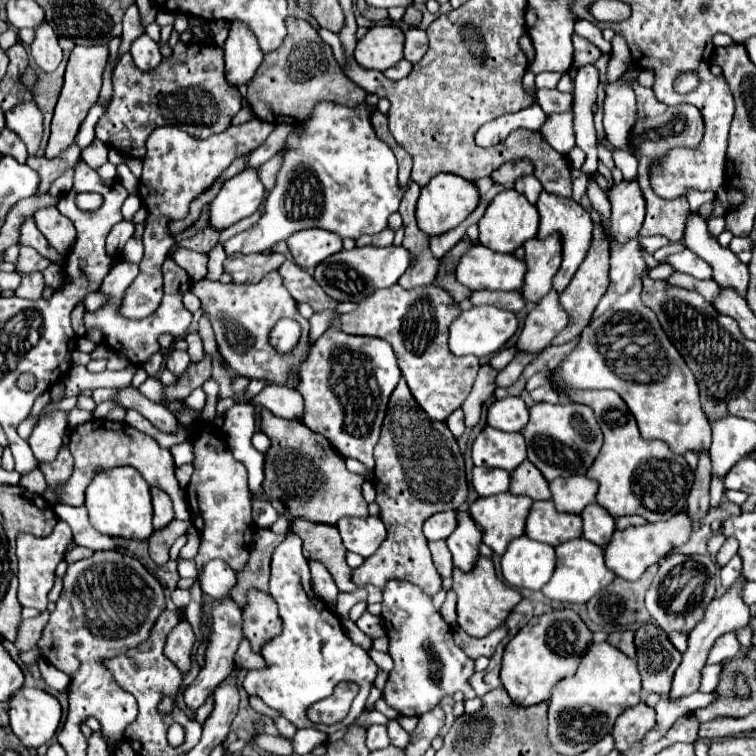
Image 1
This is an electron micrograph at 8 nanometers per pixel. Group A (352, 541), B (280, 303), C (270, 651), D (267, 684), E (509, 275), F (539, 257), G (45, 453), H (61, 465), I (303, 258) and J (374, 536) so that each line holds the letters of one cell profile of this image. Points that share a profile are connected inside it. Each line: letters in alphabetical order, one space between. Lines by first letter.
A J
B
C D
E
F
G
H
I

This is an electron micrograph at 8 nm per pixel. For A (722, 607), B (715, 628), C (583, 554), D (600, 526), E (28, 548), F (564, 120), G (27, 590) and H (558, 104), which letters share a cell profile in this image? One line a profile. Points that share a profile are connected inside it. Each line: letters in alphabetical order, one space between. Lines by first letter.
A B
C
D
E G
F
H

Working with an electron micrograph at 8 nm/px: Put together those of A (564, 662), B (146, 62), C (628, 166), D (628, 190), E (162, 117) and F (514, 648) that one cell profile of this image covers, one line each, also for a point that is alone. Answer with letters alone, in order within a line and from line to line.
A F
B
C
D
E

